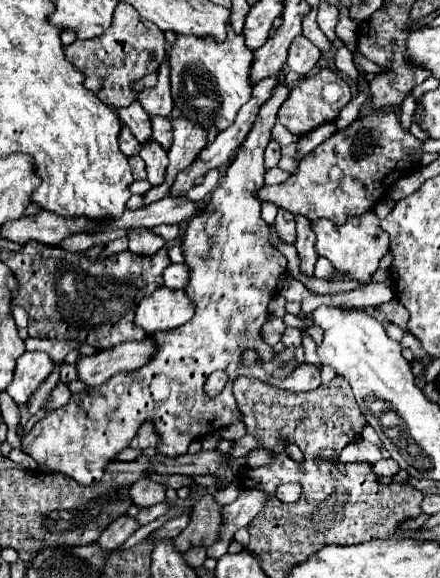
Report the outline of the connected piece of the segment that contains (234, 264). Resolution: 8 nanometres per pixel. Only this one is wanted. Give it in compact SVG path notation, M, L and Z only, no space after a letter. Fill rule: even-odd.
M281 71L271 99L261 105L251 131L243 145L239 145L205 211L189 221L183 237L183 253L191 269L191 281L185 291L195 301L195 317L179 329L169 329L153 337L157 341L157 355L147 367L135 373L113 375L93 391L81 393L79 399L71 399L65 407L39 419L23 439L23 451L39 465L47 465L51 471L63 471L79 481L79 485L93 485L103 477L105 465L129 445L145 421L153 423L161 439L157 453L165 457L183 455L193 439L241 421L231 393L233 379L239 375L253 375L277 389L293 393L313 391L321 385L319 365L303 363L287 379L267 375L261 365L241 365L241 353L247 349L257 351L261 361L271 361L275 355L259 333L263 321L267 321L267 305L277 295L277 283L287 271L287 259L267 241L269 225L261 219L261 203L255 201L255 189L263 185L263 151L271 139L277 111L287 95L289 87L285 83L285 71ZM217 369L223 369L229 379L217 397L209 397L203 387L207 377Z

